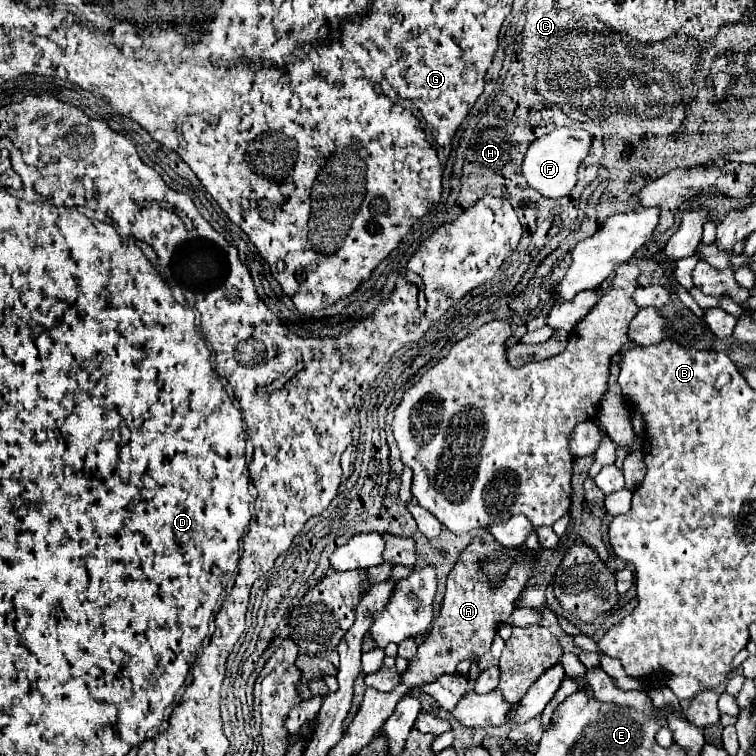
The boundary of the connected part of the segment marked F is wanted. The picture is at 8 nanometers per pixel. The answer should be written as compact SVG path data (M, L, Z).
M556 128L546 136L536 138L522 162L522 176L526 178L526 184L534 190L538 190L546 198L562 198L568 196L568 192L576 186L576 172L580 162L590 152L590 134L584 130L570 130L570 128Z

